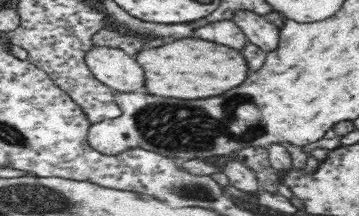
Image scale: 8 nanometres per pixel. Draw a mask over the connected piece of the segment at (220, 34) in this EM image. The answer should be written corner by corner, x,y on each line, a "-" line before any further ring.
228,18
208,23
200,29
195,29
193,33
196,37
208,39
208,41
220,43
220,45
228,45
238,51
242,51
248,42
242,29
236,25
236,22

